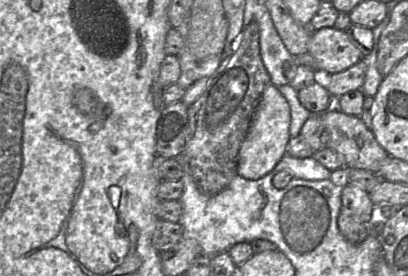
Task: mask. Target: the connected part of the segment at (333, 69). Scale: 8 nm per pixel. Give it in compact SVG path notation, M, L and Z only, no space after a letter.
M324 27L312 33L308 52L323 74L342 72L361 61L362 52L344 30Z

